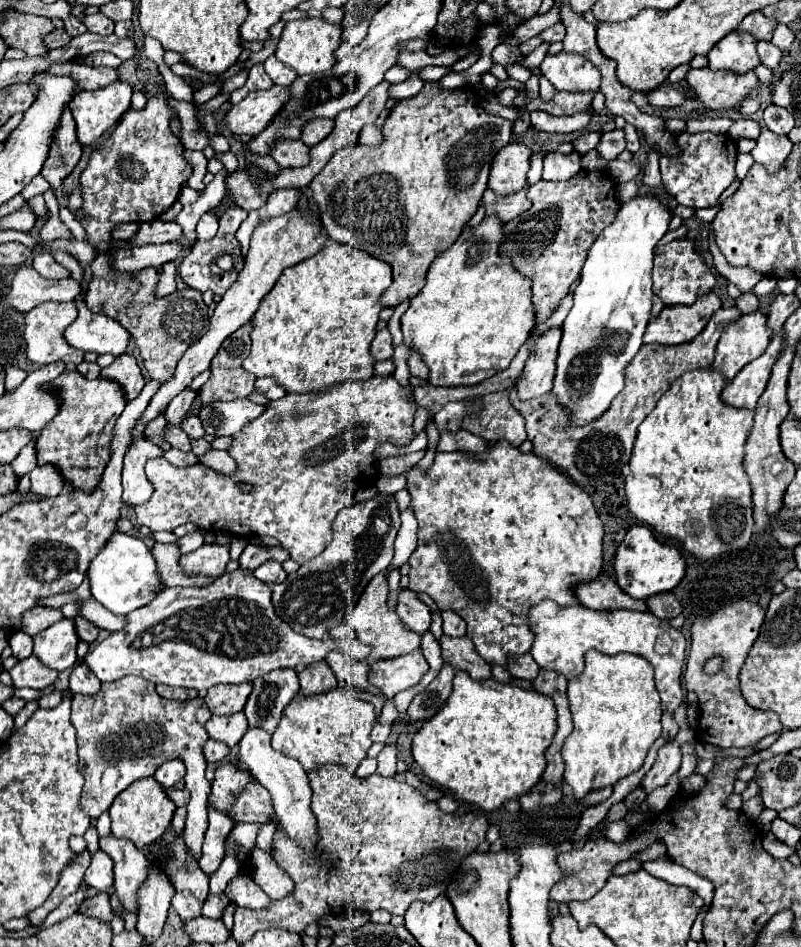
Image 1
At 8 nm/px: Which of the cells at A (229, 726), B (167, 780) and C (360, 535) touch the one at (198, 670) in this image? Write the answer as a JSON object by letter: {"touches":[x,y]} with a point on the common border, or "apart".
{"A":"apart","B":"apart","C":{"touches":[286,621]}}

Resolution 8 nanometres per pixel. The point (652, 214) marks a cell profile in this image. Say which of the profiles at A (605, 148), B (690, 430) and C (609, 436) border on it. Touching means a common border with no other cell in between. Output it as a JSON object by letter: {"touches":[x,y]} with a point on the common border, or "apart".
{"A":"apart","B":"apart","C":{"touches":[609,404]}}

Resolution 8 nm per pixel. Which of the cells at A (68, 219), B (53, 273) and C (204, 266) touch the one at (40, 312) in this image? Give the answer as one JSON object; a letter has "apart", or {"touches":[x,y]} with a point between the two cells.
{"A":"apart","B":"apart","C":"apart"}

